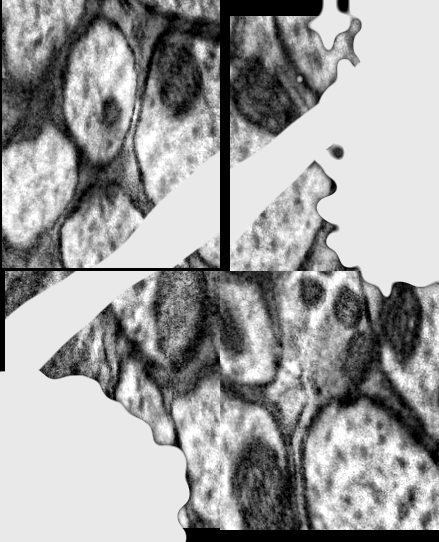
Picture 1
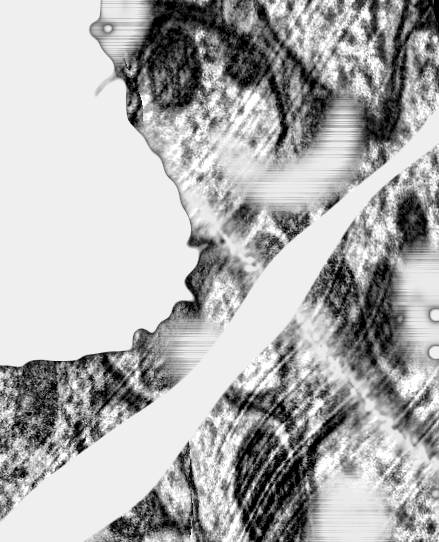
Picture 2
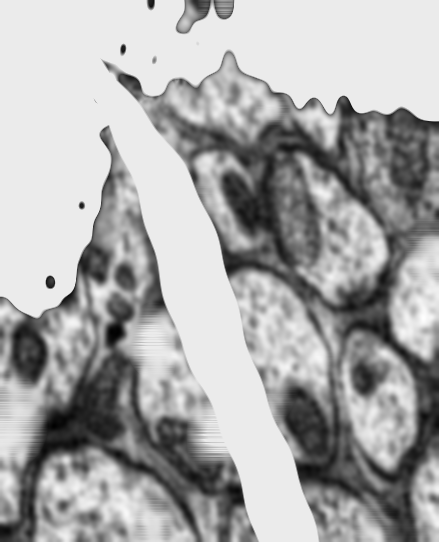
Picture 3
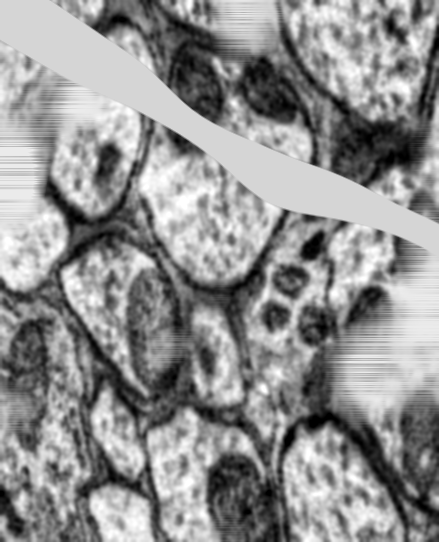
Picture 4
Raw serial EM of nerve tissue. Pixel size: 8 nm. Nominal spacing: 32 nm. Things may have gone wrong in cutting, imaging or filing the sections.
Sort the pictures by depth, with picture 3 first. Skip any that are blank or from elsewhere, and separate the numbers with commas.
3, 1, 4, 2

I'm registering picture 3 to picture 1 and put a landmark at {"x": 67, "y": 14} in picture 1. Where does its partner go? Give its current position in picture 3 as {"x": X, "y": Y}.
{"x": 426, "y": 472}

